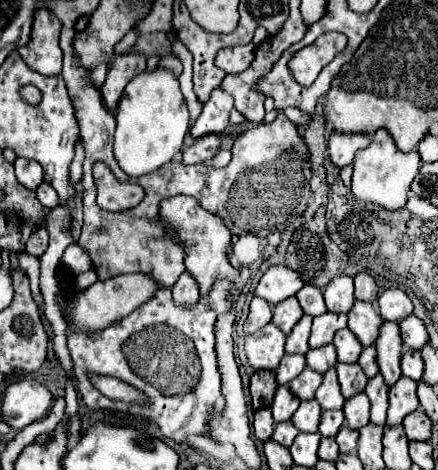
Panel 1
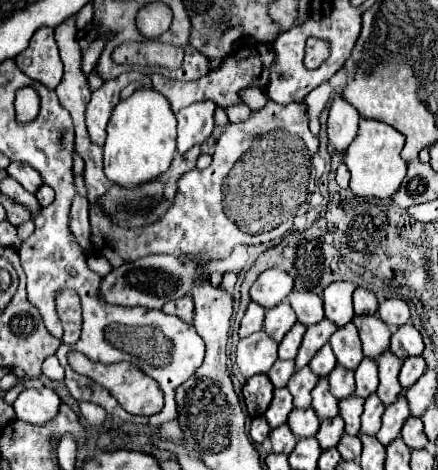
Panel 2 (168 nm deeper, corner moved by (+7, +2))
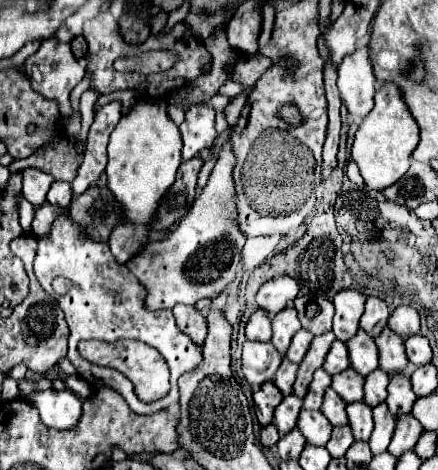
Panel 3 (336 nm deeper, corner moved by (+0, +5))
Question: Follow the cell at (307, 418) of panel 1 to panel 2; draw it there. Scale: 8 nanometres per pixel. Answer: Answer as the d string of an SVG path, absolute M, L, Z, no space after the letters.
M294 408L288 414L288 426L296 434L296 438L308 438L308 436L314 436L318 432L320 420L312 408L306 408L306 410Z

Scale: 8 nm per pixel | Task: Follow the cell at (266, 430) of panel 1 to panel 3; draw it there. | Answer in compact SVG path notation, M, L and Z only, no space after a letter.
M267 425L261 429L261 437L259 437L263 447L273 447L279 441L279 431L275 425Z

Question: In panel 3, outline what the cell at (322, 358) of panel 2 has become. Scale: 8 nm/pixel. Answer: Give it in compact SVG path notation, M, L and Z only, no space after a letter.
M333 341L331 345L331 351L327 353L325 357L325 363L323 363L323 369L329 373L329 375L335 375L335 373L341 373L349 367L349 353L347 353L347 345L343 341Z

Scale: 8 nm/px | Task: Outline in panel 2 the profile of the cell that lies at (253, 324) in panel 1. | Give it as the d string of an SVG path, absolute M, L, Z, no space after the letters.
M250 302L242 322L240 322L240 338L248 336L248 334L254 334L258 330L262 330L262 324L264 324L264 308L262 306L256 306L256 302Z

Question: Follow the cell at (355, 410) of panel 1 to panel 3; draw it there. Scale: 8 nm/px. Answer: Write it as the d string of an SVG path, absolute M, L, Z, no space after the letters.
M363 401L349 403L347 405L347 415L349 415L349 427L353 431L355 441L369 441L371 431L373 431L371 407L365 405Z

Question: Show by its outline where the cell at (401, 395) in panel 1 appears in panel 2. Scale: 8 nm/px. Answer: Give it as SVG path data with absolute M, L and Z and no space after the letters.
M400 392L400 398L396 398L396 402L392 402L392 406L386 406L386 412L384 412L384 418L382 418L382 428L378 430L376 438L386 446L388 442L392 442L394 438L400 436L400 428L404 426L406 418L410 416L410 410L408 410L408 400L404 398L404 392Z

